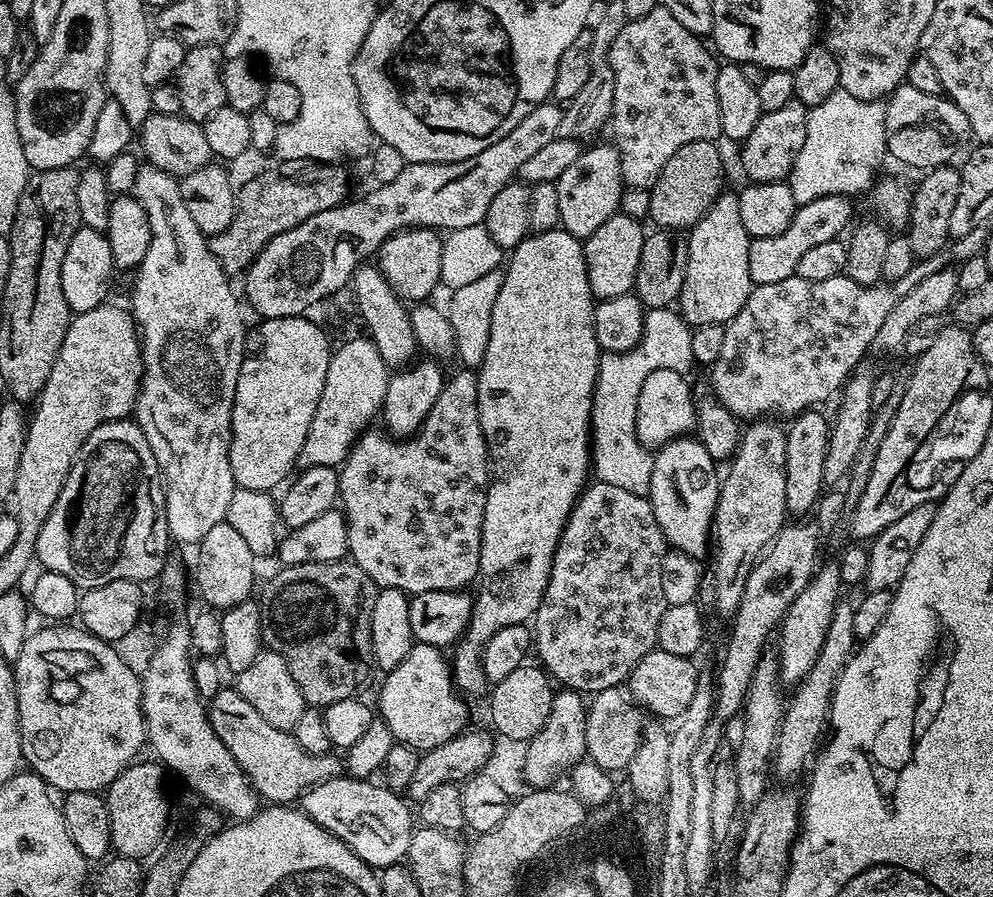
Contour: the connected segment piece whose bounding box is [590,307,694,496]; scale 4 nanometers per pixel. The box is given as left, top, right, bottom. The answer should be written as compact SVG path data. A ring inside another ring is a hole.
M675 307L649 308L644 313L644 332L636 345L624 352L604 352L601 355L590 417L590 468L599 483L630 490L630 494L648 495L654 462L653 453L636 433L638 398L642 394L642 385L650 374L654 374L654 370L675 368L677 372L689 371L688 367L694 364L691 354L692 331Z

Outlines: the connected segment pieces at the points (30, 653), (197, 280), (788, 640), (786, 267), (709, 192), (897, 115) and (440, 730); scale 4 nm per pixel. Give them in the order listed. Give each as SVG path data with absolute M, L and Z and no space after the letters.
M60 622L55 626L44 626L31 633L22 646L22 654L14 662L16 678L16 701L18 702L18 726L20 727L20 755L23 763L36 775L41 776L49 789L60 794L70 792L103 793L118 778L118 774L141 755L140 747L146 744L146 729L144 727L144 710L142 708L142 680L136 672L115 652L113 645L106 640L99 640L94 634L84 631L83 627L68 628L67 623Z
M151 166L141 167L134 195L138 202L142 202L142 208L146 210L146 216L150 218L150 247L146 250L146 258L142 258L140 267L135 269L136 281L132 284L132 304L130 311L136 320L136 327L140 334L140 353L144 359L144 376L140 380L140 393L136 399L134 419L137 426L146 434L146 442L150 442L150 450L154 450L154 458L160 467L160 475L163 480L162 507L166 510L166 522L168 523L168 535L173 541L180 544L199 545L210 529L226 521L226 510L230 508L230 498L234 498L236 479L230 470L230 442L232 441L232 407L234 406L234 390L238 386L238 374L244 361L244 341L246 339L246 327L244 328L244 316L236 305L238 292L232 289L229 273L214 258L214 254L208 245L209 237L194 222L190 210L186 210L186 202L182 202L180 193L180 180L170 175L166 170L158 170Z
M821 563L817 567L811 582L794 598L792 605L788 607L788 613L778 625L778 640L780 636L780 648L778 657L780 662L780 678L785 685L795 686L810 674L810 666L818 662L818 654L822 650L822 642L826 642L826 630L830 630L830 618L834 618L834 610L841 603L839 563Z
M847 196L816 198L814 202L806 202L797 207L790 226L786 226L786 230L782 230L782 234L774 234L774 238L752 240L750 278L753 285L782 282L786 278L794 276L798 262L811 248L822 242L837 239L841 235L840 231L844 227L847 229L853 223L852 204L853 201Z
M711 140L686 142L666 166L656 185L650 190L650 210L648 216L657 229L690 230L708 213L710 206L725 191L724 160L720 157L717 145Z
M905 83L893 90L884 104L886 110L886 146L888 156L908 168L927 170L947 165L956 155L961 155L960 147L972 136L972 127L947 95L935 96Z
M413 643L410 654L406 654L406 658L402 658L402 662L398 662L398 666L394 666L394 670L383 677L384 685L380 688L380 708L378 704L379 719L384 720L386 726L390 726L390 734L395 743L405 744L406 746L415 748L421 754L428 752L434 746L442 746L442 742L450 742L450 738L454 738L459 732L465 731L470 724L470 721L468 721L468 708L464 705L466 703L465 697L456 691L456 682L452 678L452 665L449 657L444 655L445 653L441 649L430 646L429 644Z

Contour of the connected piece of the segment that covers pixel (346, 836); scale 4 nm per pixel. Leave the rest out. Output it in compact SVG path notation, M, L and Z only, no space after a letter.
M341 774L309 788L298 804L315 824L337 836L373 870L379 870L399 864L407 857L414 831L414 812L407 808L403 795L391 792L383 783L372 783L376 782Z

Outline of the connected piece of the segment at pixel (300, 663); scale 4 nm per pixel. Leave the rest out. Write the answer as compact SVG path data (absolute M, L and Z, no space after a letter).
M351 559L334 562L306 562L290 564L279 569L281 572L258 592L258 603L262 614L260 638L269 652L282 654L298 690L302 690L305 705L324 709L342 698L350 698L359 693L359 688L368 680L368 671L373 671L372 639L370 638L370 618L376 601L377 586Z

